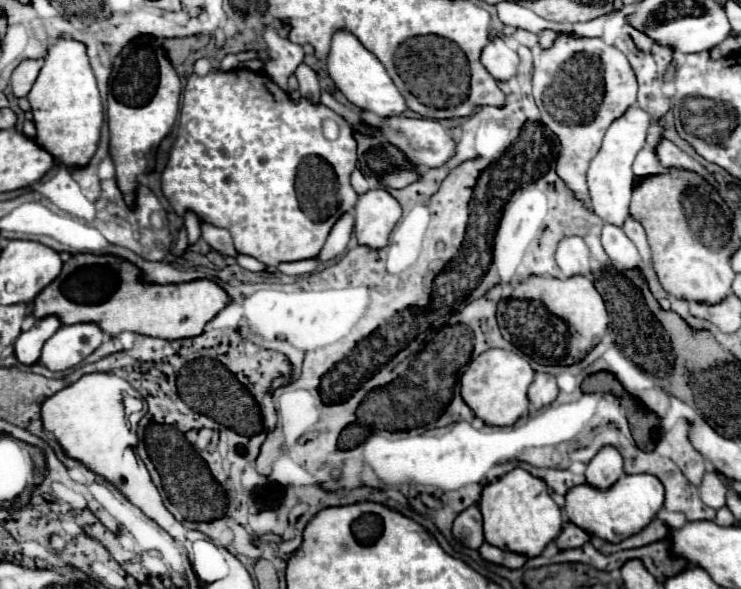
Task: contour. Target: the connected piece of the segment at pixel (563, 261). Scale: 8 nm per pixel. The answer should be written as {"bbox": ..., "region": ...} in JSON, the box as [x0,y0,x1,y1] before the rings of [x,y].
{"bbox":[556,237,590,277],"region":[[[564,237],[556,249],[556,263],[564,277],[590,275],[590,251],[582,237]]]}

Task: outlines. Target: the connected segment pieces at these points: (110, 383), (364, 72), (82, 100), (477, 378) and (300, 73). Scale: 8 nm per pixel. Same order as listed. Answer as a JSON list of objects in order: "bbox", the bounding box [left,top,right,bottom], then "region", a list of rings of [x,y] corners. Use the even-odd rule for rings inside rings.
[{"bbox":[42,373,126,487],"region":[[[86,373],[76,383],[60,389],[52,397],[48,397],[42,405],[42,423],[44,429],[54,433],[58,443],[64,447],[68,457],[82,461],[86,467],[90,467],[94,473],[106,477],[110,483],[120,487],[120,457],[124,453],[126,445],[126,413],[124,413],[124,379],[120,379],[114,373]]]},{"bbox":[328,29,406,117],"region":[[[338,29],[338,33],[334,33],[332,47],[328,53],[328,73],[334,79],[336,87],[346,95],[346,99],[364,111],[372,111],[380,117],[400,115],[402,111],[406,111],[404,97],[392,83],[384,65],[350,31]]]},{"bbox":[28,37,104,167],"region":[[[60,37],[46,51],[44,65],[34,87],[28,93],[36,123],[36,141],[68,167],[86,165],[94,155],[104,121],[104,107],[98,93],[96,77],[90,69],[86,45],[72,37]]]},{"bbox":[460,349,536,425],"region":[[[488,349],[486,353],[478,355],[468,369],[464,371],[460,385],[462,385],[462,397],[466,405],[474,411],[476,417],[480,417],[488,425],[512,425],[520,417],[528,415],[530,399],[528,399],[528,385],[532,383],[536,371],[530,365],[530,358],[514,351],[504,349]]]},{"bbox":[294,63,320,101],"region":[[[300,63],[298,69],[294,71],[294,75],[296,75],[296,79],[298,79],[302,97],[306,97],[306,99],[310,99],[310,101],[318,101],[318,99],[320,99],[320,85],[318,85],[316,73],[314,73],[306,63]]]}]

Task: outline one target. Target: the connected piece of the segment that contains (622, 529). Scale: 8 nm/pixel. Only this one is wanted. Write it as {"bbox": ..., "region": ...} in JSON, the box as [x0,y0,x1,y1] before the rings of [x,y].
{"bbox":[566,475,664,543],"region":[[[622,475],[610,489],[594,489],[592,485],[578,485],[566,493],[566,509],[572,523],[586,529],[588,533],[602,537],[610,543],[620,543],[622,539],[642,531],[664,505],[664,485],[658,477]]]}

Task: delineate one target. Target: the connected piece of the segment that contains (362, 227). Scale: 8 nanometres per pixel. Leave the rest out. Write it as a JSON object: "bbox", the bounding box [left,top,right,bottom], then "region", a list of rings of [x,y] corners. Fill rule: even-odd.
{"bbox":[354,189,402,249],"region":[[[372,189],[358,197],[354,207],[354,231],[360,245],[382,249],[402,215],[400,203],[386,189]]]}

